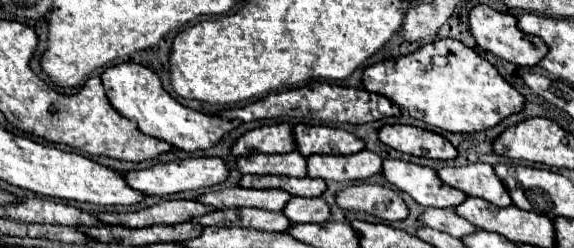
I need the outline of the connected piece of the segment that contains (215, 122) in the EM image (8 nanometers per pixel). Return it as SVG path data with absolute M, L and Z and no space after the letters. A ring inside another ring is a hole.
M124 62L118 66L106 68L100 78L104 82L108 100L116 112L120 112L128 120L134 120L142 134L164 140L174 148L180 148L186 152L212 148L224 134L228 134L234 126L240 124L240 120L224 120L220 116L208 116L182 106L164 90L160 78L152 70L134 62Z

